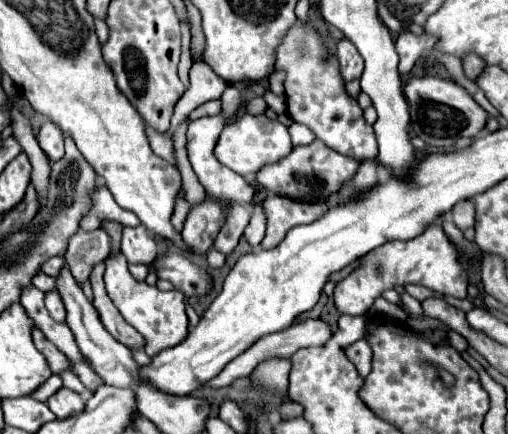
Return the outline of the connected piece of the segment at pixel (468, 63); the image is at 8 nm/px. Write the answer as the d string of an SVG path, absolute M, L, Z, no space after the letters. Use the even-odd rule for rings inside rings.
M471 54L471 56L465 56L465 58L463 58L463 70L465 70L465 74L467 74L471 80L475 80L475 78L483 72L483 68L485 68L485 62L483 62L479 56Z

